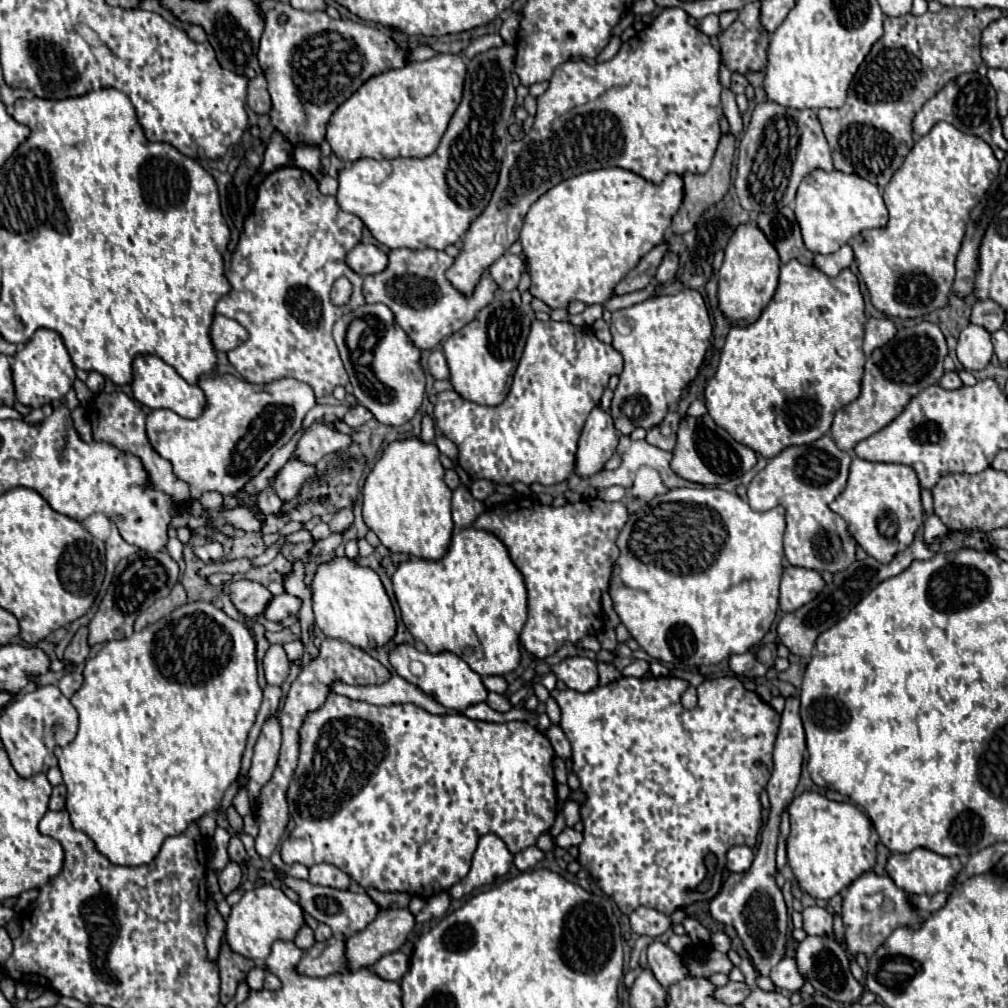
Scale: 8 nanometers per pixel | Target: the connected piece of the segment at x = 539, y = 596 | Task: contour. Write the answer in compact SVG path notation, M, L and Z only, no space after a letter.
M521 498L499 508L491 508L475 520L475 528L495 534L505 544L513 564L523 574L529 598L529 618L521 630L521 644L535 658L543 660L549 654L557 652L565 642L577 644L587 634L597 636L603 630L601 596L609 590L611 570L615 560L619 558L619 548L615 546L615 540L627 520L629 514L623 502L605 502L599 498L565 504L561 508L551 508L531 498Z

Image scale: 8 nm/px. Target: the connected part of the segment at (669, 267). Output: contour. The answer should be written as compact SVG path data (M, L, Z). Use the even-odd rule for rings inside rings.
M665 252L657 272L655 272L655 280L659 284L667 284L667 282L673 282L675 278L675 272L677 272L677 266L679 266L679 256L673 254L673 252Z

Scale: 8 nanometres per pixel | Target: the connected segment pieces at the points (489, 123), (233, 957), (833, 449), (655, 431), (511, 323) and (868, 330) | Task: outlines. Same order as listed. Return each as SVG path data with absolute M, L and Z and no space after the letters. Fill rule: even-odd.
M503 44L499 48L489 48L471 60L467 60L465 92L459 108L455 110L447 132L441 138L439 148L427 158L393 158L393 160L371 160L361 158L347 164L339 172L339 192L337 202L345 212L351 212L363 220L375 240L387 248L409 248L409 250L445 250L457 244L467 228L479 214L487 208L493 190L497 186L501 162L507 146L507 128L515 106L515 88L511 82L513 62L517 48Z
M227 942L221 944L221 952L219 952L219 974L221 974L221 1004L225 1006L227 1002L233 1000L237 986L247 980L247 974L257 966L255 962L251 962L249 958L243 958L239 954L235 954Z
M825 434L809 446L789 446L781 454L769 460L769 464L757 472L747 486L747 500L753 510L771 510L775 506L785 508L785 558L793 566L817 570L817 572L843 572L855 562L857 542L847 530L847 522L829 508L829 500L843 492L847 484L851 456L837 448L835 440Z
M671 410L671 414L667 414L667 418L659 426L655 426L655 428L651 428L647 432L647 438L645 440L649 444L661 448L661 450L671 452L675 448L675 444L677 444L677 428L679 428L679 422L681 422L681 414Z
M495 298L475 316L473 322L455 332L443 344L453 390L469 402L481 406L499 406L509 394L513 372L519 364L529 334L529 324L531 320L521 306L515 306L511 300L507 302L503 298Z
M869 318L865 324L865 342L863 342L865 354L871 354L871 350L887 344L895 334L897 334L897 328L895 328L893 320Z

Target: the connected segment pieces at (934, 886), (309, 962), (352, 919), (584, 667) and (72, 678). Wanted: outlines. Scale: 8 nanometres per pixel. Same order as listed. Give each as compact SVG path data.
M915 848L907 854L891 854L885 870L897 888L907 894L933 896L955 882L961 864L957 858L939 856L927 848Z
M329 938L327 942L317 942L303 954L295 970L303 976L329 976L345 970L343 942Z
M287 876L285 884L297 892L299 896L299 906L311 914L317 922L331 926L331 930L339 936L351 936L355 932L361 932L379 912L379 906L367 896L367 894L353 894L349 890L335 890L335 888L327 888L327 886L317 886L311 884L309 880L297 880Z
M567 658L557 666L551 666L551 670L557 674L559 680L567 684L567 688L575 692L591 692L599 686L599 674L597 664L589 658Z
M73 670L73 672L69 672L69 674L65 674L65 676L61 678L59 690L61 690L67 698L71 698L71 696L81 688L81 684L83 684L83 674L81 674L81 670Z

